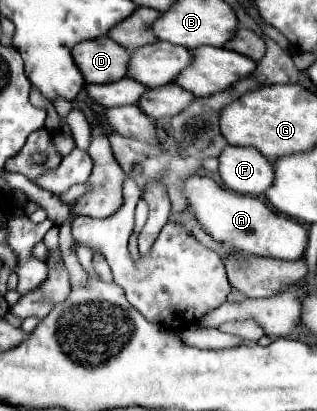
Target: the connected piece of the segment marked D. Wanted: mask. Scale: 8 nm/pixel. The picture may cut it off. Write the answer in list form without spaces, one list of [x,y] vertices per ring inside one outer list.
[[[109,37],[83,41],[73,49],[73,57],[87,83],[113,83],[127,75],[129,51]]]

